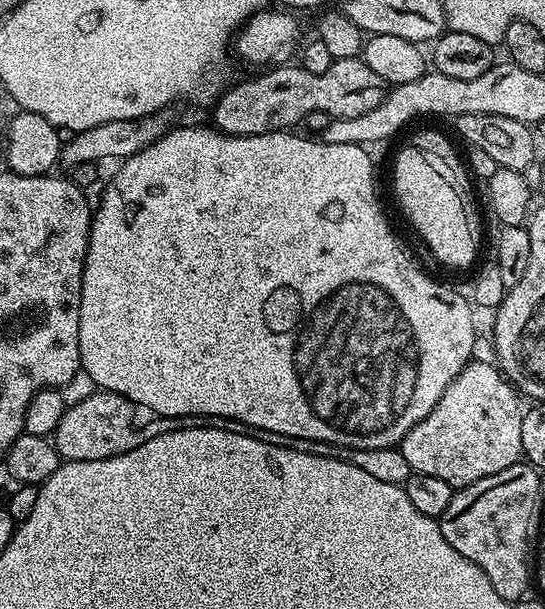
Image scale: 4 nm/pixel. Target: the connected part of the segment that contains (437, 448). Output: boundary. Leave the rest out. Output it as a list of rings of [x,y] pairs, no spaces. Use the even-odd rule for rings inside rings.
[[[476,362],[465,365],[462,373],[450,381],[434,409],[398,444],[415,474],[439,477],[453,489],[502,473],[502,469],[521,462],[524,454],[521,396],[504,378],[499,366]]]

